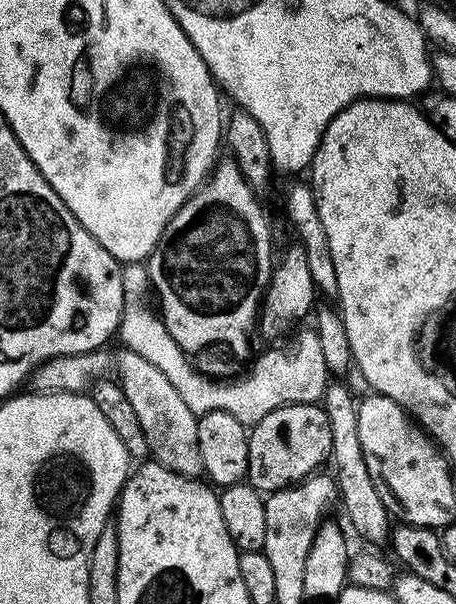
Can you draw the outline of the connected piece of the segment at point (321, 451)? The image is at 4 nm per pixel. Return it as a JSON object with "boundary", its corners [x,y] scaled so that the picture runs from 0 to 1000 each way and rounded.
{"boundary":[[[702,669],[621,671],[544,712],[542,747],[544,801],[577,820],[632,810],[654,796],[684,790],[724,762],[726,700]]]}

